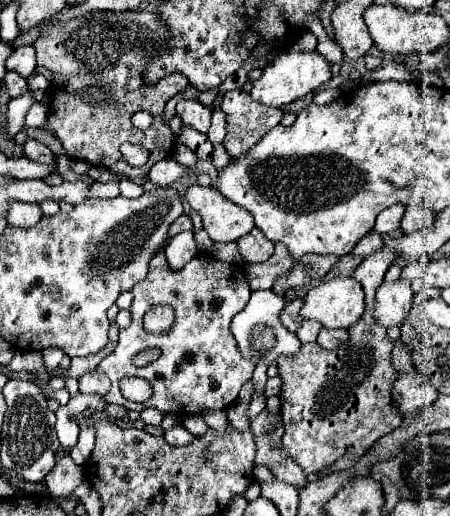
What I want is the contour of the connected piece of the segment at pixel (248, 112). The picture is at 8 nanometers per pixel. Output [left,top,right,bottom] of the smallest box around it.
[220,89,282,157]

